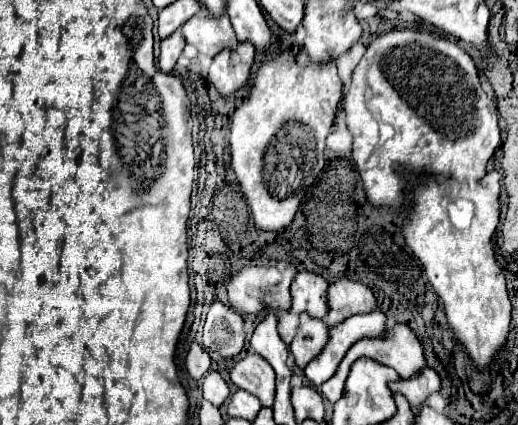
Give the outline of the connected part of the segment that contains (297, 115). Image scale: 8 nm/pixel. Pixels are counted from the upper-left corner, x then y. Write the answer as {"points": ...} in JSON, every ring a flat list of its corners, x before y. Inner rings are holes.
{"points":[[280,52,258,68,246,102,232,116,230,132,232,170,258,230,278,232,292,224,306,192,324,170,324,142,340,100,342,82,334,64,302,68]]}

